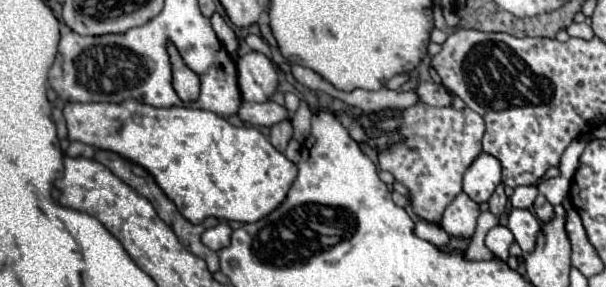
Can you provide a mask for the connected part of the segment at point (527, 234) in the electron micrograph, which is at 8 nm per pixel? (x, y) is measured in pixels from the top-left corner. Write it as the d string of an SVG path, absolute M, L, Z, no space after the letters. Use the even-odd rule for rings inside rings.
M511 209L509 219L507 219L507 227L511 229L515 241L519 243L519 247L523 249L523 253L533 251L535 247L535 239L541 231L541 221L537 217L533 217L533 213L529 209Z

